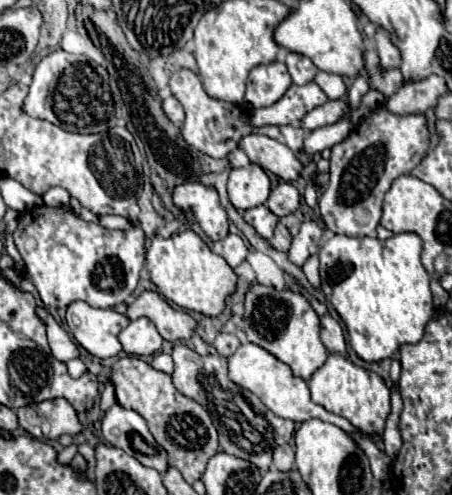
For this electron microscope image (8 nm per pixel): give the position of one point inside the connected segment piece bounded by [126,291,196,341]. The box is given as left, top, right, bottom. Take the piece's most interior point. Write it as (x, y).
(173, 324)

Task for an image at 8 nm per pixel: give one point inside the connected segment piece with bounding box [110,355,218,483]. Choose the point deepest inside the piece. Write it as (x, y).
(183, 427)

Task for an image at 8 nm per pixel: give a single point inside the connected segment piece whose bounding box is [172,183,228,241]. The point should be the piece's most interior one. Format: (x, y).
(203, 201)

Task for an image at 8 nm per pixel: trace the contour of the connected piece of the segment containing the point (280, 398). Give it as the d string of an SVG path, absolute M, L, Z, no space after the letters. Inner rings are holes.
M244 343L244 345L240 345L240 347L236 349L236 353L230 355L230 359L228 359L228 369L230 369L230 379L232 379L236 385L240 385L240 387L252 391L254 395L258 395L258 399L260 399L272 413L276 413L276 415L282 417L282 419L290 419L290 421L294 421L294 423L302 423L302 421L306 421L306 419L318 417L318 419L322 419L322 421L328 421L328 423L332 423L332 425L344 429L346 433L360 433L362 437L366 437L366 439L370 439L370 441L374 441L374 443L380 443L380 441L382 441L382 435L366 435L366 433L362 433L360 429L356 429L350 421L346 421L344 417L334 415L334 413L328 413L322 405L312 403L310 391L308 391L308 383L306 383L304 379L298 379L298 377L290 371L290 367L286 367L286 363L282 363L280 359L276 359L276 357L270 355L266 349L254 345L254 343Z

